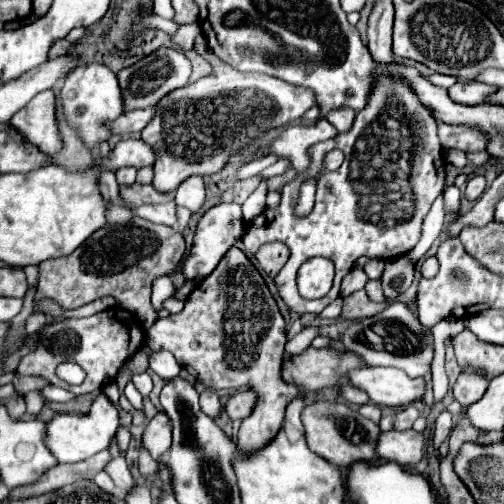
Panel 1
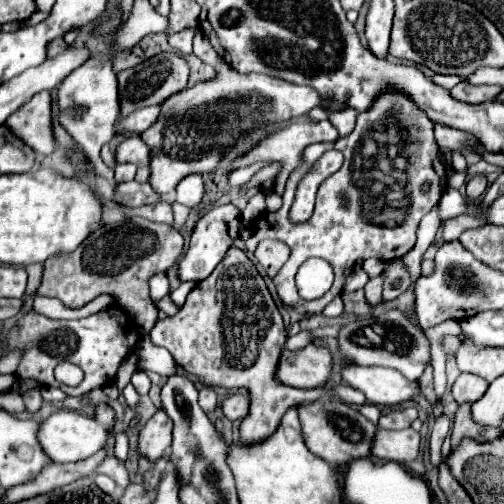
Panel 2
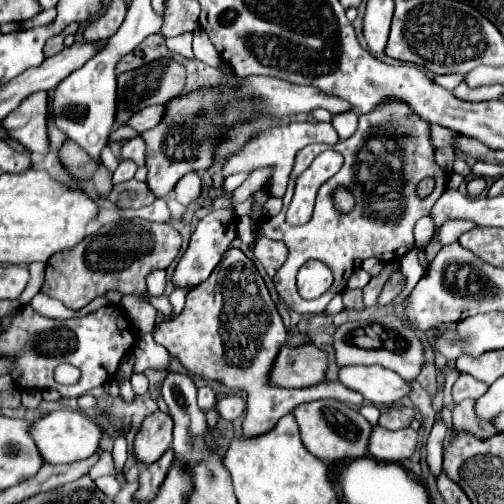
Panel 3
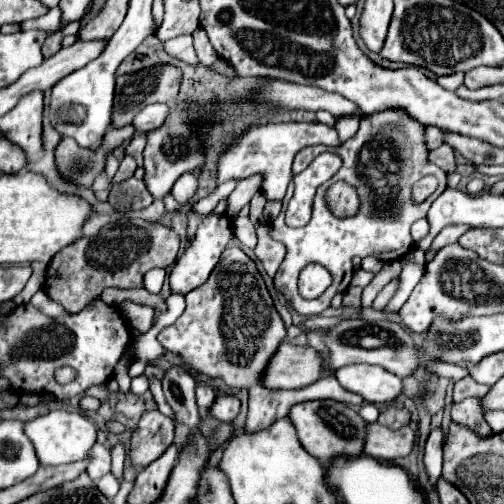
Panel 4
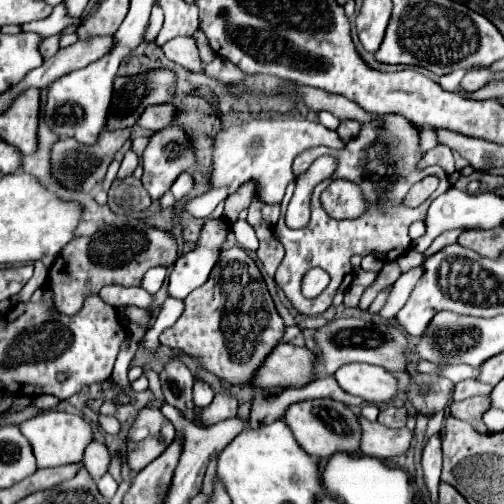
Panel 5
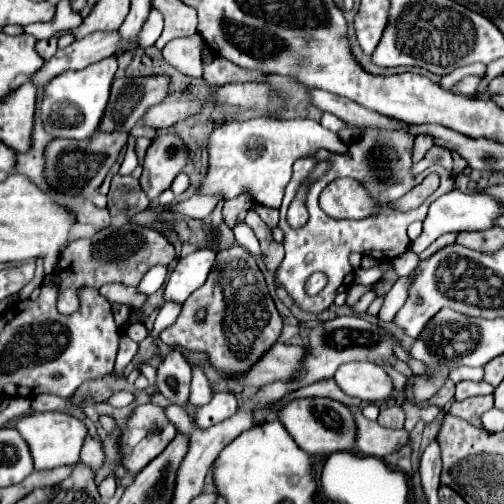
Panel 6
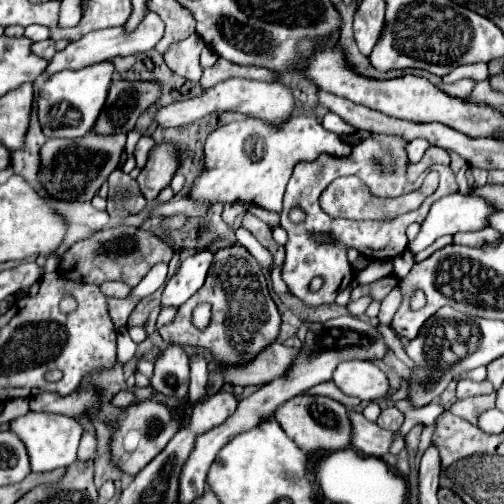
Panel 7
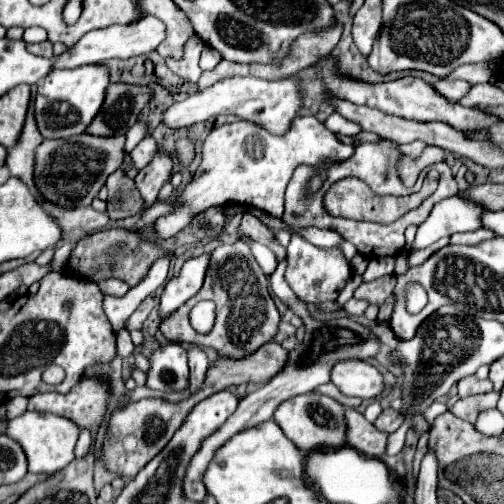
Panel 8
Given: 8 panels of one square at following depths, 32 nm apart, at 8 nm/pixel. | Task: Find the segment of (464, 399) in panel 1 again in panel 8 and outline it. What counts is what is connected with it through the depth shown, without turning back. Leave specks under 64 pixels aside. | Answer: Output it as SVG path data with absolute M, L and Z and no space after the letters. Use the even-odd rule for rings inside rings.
M474 376L470 378L464 378L458 382L458 396L460 398L466 398L466 396L472 396L472 394L482 394L482 392L490 392L492 390L492 382L486 378L486 380L478 380Z

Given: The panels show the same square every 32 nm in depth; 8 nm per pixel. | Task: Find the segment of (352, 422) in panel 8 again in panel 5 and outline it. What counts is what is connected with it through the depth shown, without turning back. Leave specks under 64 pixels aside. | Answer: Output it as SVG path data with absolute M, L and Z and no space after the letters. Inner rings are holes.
M360 416L362 426L362 440L360 440L360 452L366 456L374 456L380 460L386 460L390 456L404 454L410 448L412 432L408 428L392 430L378 422L364 420Z

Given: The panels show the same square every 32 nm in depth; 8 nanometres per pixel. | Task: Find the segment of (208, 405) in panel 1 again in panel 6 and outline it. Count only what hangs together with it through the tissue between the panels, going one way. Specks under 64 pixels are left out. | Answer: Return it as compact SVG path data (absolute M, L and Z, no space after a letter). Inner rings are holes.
M194 366L192 368L192 386L190 386L190 404L192 406L202 406L208 404L212 398L210 382L204 374L204 366Z

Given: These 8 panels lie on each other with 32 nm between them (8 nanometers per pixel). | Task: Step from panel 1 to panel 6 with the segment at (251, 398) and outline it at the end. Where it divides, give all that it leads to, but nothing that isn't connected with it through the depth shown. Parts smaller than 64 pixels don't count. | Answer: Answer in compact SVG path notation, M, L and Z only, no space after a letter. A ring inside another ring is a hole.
M216 392L212 400L206 406L200 406L194 410L194 426L200 430L206 430L226 418L230 418L238 408L238 402L234 394L230 392Z

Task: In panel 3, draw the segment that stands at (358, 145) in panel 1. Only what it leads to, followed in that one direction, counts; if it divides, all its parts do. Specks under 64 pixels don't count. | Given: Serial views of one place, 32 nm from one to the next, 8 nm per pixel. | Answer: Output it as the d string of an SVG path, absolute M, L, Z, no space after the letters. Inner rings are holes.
M388 102L370 114L362 114L356 134L350 136L348 140L334 144L332 148L344 156L344 166L340 168L338 174L334 174L328 182L324 182L318 188L312 220L298 228L288 226L284 220L286 208L292 200L294 180L300 172L306 170L306 166L294 166L290 184L284 196L282 212L262 222L262 232L268 238L282 240L288 246L288 258L278 270L278 274L274 276L274 286L280 298L284 298L284 302L302 316L322 314L328 302L346 288L346 280L348 276L352 276L354 258L374 256L382 262L392 262L392 260L400 260L406 252L410 252L414 248L412 228L416 220L420 220L430 212L430 208L446 188L446 186L436 186L434 192L426 198L418 198L414 192L416 184L422 178L432 176L440 184L442 178L446 180L446 172L434 162L434 148L430 144L428 122L420 120L406 104ZM336 186L350 186L356 196L356 208L348 214L348 218L324 218L324 204L332 200L330 196ZM308 260L324 262L334 274L332 288L328 288L322 294L322 298L316 298L316 300L304 300L294 288L296 272Z

